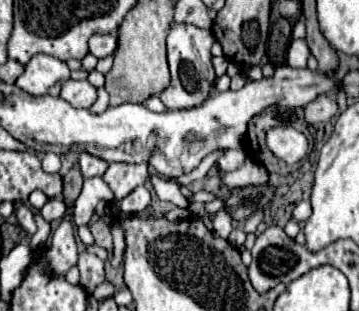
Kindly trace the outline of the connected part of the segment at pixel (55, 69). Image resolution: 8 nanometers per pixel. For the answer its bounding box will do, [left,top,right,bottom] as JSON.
[16,54,70,97]

